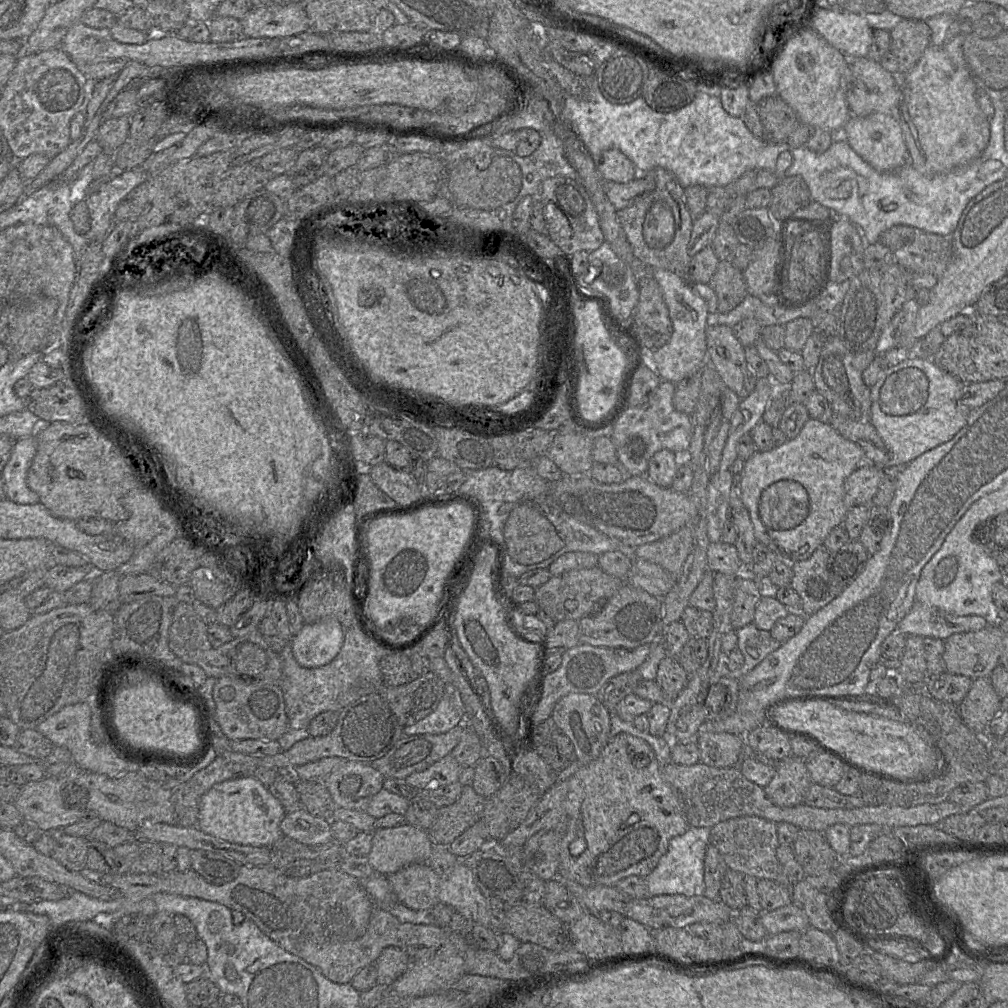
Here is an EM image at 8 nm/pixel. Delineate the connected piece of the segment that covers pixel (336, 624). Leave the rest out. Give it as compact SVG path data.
M324 618L312 624L305 623L291 641L297 663L305 668L329 664L342 647L344 634L344 627L336 618Z

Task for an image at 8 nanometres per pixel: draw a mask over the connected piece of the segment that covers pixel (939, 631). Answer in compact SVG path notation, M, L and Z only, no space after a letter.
M915 602L912 609L899 622L897 631L905 636L947 639L949 636L979 631L988 625L985 616L957 616L939 608Z

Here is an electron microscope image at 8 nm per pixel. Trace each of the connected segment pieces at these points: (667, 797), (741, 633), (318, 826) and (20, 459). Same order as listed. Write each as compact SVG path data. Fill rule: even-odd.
M628 733L610 738L600 755L568 779L566 796L568 829L560 835L559 879L573 880L582 886L615 886L629 876L646 877L666 853L669 841L690 827L678 793L662 776L654 751L644 740Z
M754 623L738 629L736 635L738 638L737 648L744 657L744 663L736 675L739 682L740 677L754 669L765 657L777 650L782 643L774 639L769 631L757 628Z
M303 807L287 811L280 828L283 835L306 845L321 845L333 841L331 821L310 814Z
M34 436L14 441L10 458L2 471L6 500L20 505L39 503L38 495L27 484L27 475L37 451Z

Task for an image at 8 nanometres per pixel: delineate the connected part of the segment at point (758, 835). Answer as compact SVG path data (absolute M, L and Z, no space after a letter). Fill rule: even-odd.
M757 816L731 818L711 828L709 844L718 850L728 869L740 872L745 876L754 876L758 880L768 879L782 886L791 887L776 856L776 850L780 845L776 823Z

